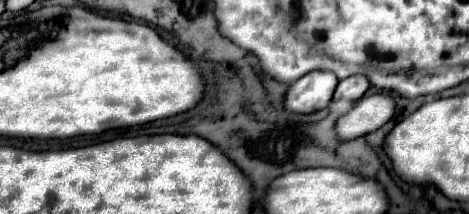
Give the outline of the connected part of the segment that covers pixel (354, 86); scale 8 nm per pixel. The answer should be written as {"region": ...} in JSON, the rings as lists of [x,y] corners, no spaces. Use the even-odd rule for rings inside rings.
{"region":[[[353,74],[353,76],[349,76],[349,78],[345,78],[345,80],[341,80],[337,84],[333,100],[347,98],[347,100],[355,102],[355,100],[359,100],[359,98],[365,96],[365,92],[369,90],[369,86],[371,84],[369,84],[369,80],[363,74]]]}

